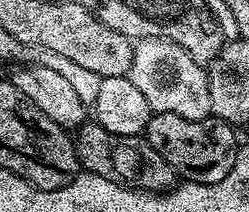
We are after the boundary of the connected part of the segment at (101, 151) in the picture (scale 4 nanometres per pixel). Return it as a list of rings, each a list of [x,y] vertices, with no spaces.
[[[87,121],[76,132],[76,146],[83,172],[99,175],[120,184],[121,187],[133,187],[136,191],[161,193],[175,186],[176,176],[173,169],[142,135],[108,133],[100,124]]]

